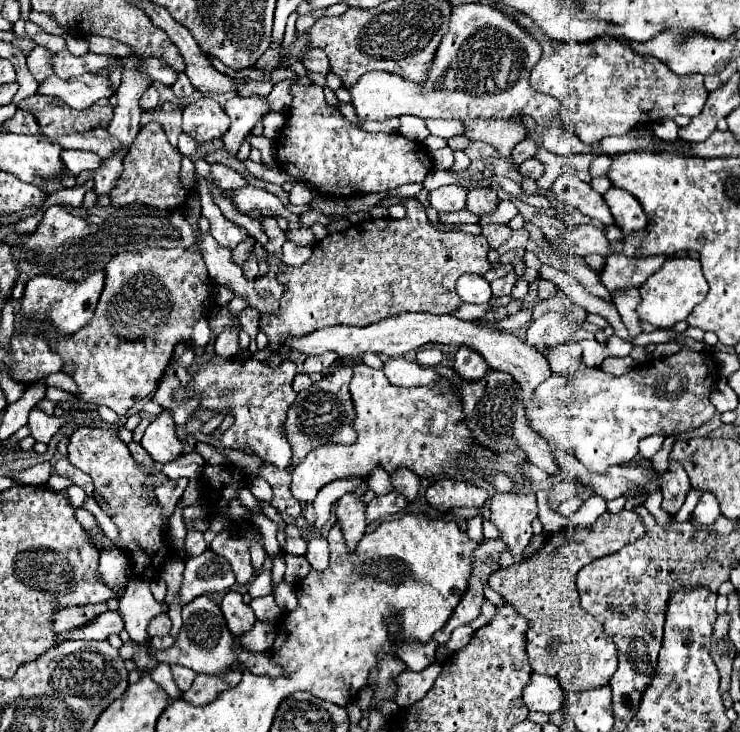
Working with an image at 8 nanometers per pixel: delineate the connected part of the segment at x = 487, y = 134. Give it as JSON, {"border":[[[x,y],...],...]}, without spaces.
{"border":[[[483,118],[467,120],[465,136],[471,140],[483,140],[491,144],[499,152],[499,156],[509,162],[509,166],[513,166],[516,171],[519,170],[519,164],[513,162],[511,152],[515,144],[525,138],[525,128],[521,124],[509,120],[483,120]]]}

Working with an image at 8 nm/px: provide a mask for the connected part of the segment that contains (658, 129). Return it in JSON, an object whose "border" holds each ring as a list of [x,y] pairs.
{"border":[[[659,120],[659,122],[655,122],[651,128],[653,128],[655,136],[661,138],[661,140],[665,140],[665,142],[677,140],[677,130],[679,130],[679,126],[677,126],[673,120]]]}

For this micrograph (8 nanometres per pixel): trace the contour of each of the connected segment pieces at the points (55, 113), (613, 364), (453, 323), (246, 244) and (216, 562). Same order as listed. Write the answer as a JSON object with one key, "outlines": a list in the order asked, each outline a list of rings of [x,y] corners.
{"outlines":[[[[33,94],[21,100],[17,108],[31,112],[39,122],[41,132],[47,134],[49,138],[87,132],[95,128],[109,128],[113,118],[113,106],[109,104],[107,98],[95,102],[87,110],[73,110],[59,98]]],[[[611,356],[611,358],[605,358],[603,364],[601,364],[603,372],[611,372],[611,374],[615,374],[615,376],[627,374],[627,370],[631,370],[633,366],[635,366],[635,360],[629,358],[629,356],[625,356],[625,358],[615,358],[615,356]]],[[[399,314],[399,316],[389,316],[383,318],[371,326],[365,328],[353,328],[353,326],[329,326],[323,330],[315,330],[309,336],[303,338],[289,338],[287,346],[311,356],[319,356],[327,350],[337,352],[341,358],[361,358],[365,352],[375,352],[375,354],[387,354],[387,356],[401,356],[407,354],[411,350],[417,350],[423,344],[429,342],[437,342],[437,344],[453,344],[453,346],[469,346],[473,350],[477,350],[491,368],[501,370],[511,374],[517,384],[523,382],[525,384],[525,392],[523,392],[523,408],[531,408],[531,398],[535,388],[539,386],[539,382],[547,380],[551,376],[547,360],[543,354],[539,354],[539,350],[531,350],[531,346],[527,346],[525,342],[521,342],[517,336],[513,334],[503,334],[499,330],[489,330],[489,328],[481,328],[475,322],[467,322],[467,320],[459,320],[453,318],[451,314]]],[[[247,236],[247,238],[237,246],[237,248],[233,248],[231,260],[233,260],[235,264],[243,266],[243,264],[247,262],[247,258],[249,258],[251,250],[253,250],[253,238],[251,238],[251,236]]],[[[205,550],[203,554],[189,558],[185,564],[183,582],[179,590],[181,606],[201,594],[225,592],[233,584],[235,584],[235,576],[231,564],[223,556]]]]}

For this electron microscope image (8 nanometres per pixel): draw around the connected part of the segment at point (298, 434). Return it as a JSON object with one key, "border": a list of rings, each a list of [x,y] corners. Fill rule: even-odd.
{"border":[[[341,366],[339,372],[321,378],[319,382],[311,384],[311,388],[297,394],[297,400],[289,408],[285,420],[285,434],[293,448],[291,464],[299,464],[315,446],[323,442],[343,442],[343,444],[355,442],[357,434],[355,430],[351,430],[351,416],[353,416],[351,394],[349,394],[351,376],[353,376],[353,368]]]}

